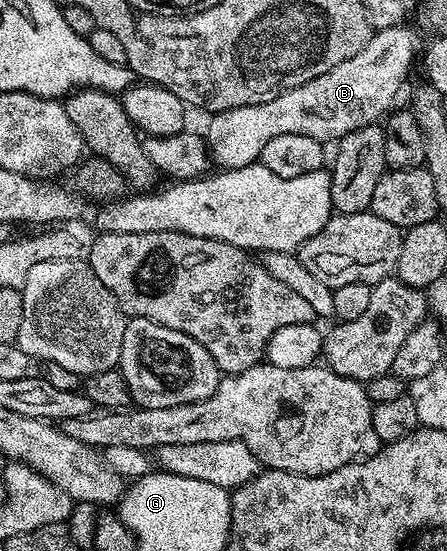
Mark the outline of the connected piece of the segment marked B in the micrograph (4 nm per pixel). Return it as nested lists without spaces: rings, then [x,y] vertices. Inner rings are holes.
[[[408,26],[378,29],[370,38],[367,45],[353,58],[345,58],[345,62],[337,62],[333,70],[325,70],[312,80],[306,80],[301,86],[285,90],[277,98],[269,102],[261,102],[257,106],[237,106],[233,110],[216,112],[210,117],[205,131],[207,149],[211,152],[212,161],[220,169],[240,168],[256,163],[265,150],[265,145],[280,134],[305,134],[305,138],[317,138],[324,142],[337,142],[345,134],[357,130],[361,126],[379,124],[396,107],[395,99],[411,72],[411,63],[416,63],[415,43],[419,36]]]

